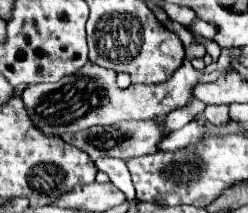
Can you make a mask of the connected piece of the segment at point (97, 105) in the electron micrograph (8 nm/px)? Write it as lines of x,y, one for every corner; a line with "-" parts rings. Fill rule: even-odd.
223,49
219,61
213,61
203,71
193,69
193,65
185,59
183,65
173,73
171,81
161,85
131,85
129,89
115,87
115,73
111,69
103,69
95,63
83,65
77,73
63,77
57,83
39,83
33,87
27,87
23,91
23,103
29,111
31,121
41,129
43,133
63,135
63,133
77,133
83,129
89,129
93,125
113,125
115,121
135,119
135,121
159,121
163,125
163,117
167,113
185,107
191,101
191,89
199,83
213,83
223,73
231,71
231,49

